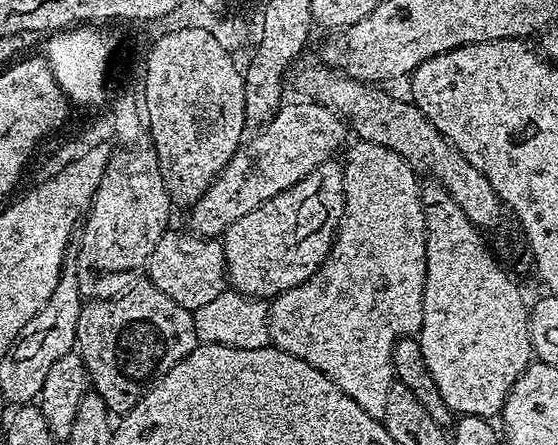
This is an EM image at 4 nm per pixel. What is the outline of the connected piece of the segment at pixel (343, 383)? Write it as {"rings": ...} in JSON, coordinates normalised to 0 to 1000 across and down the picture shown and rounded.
{"rings":[[[633,317],[622,330],[624,348],[613,355],[616,375],[616,485],[609,497],[609,508],[602,515],[602,537],[595,544],[595,562],[588,569],[588,582],[541,638],[505,656],[495,670],[486,672],[480,699],[480,735],[484,737],[484,769],[489,780],[520,800],[534,800],[548,818],[570,827],[627,899],[649,917],[663,937],[686,944],[692,935],[692,890],[699,890],[699,872],[708,852],[710,838],[703,825],[703,793],[706,773],[717,760],[737,760],[751,753],[753,730],[756,728],[756,683],[760,681],[760,640],[763,638],[763,494],[760,492],[760,449],[756,443],[756,409],[751,409],[747,384],[713,342],[699,333],[685,333],[685,324],[663,324],[661,319]]]}

